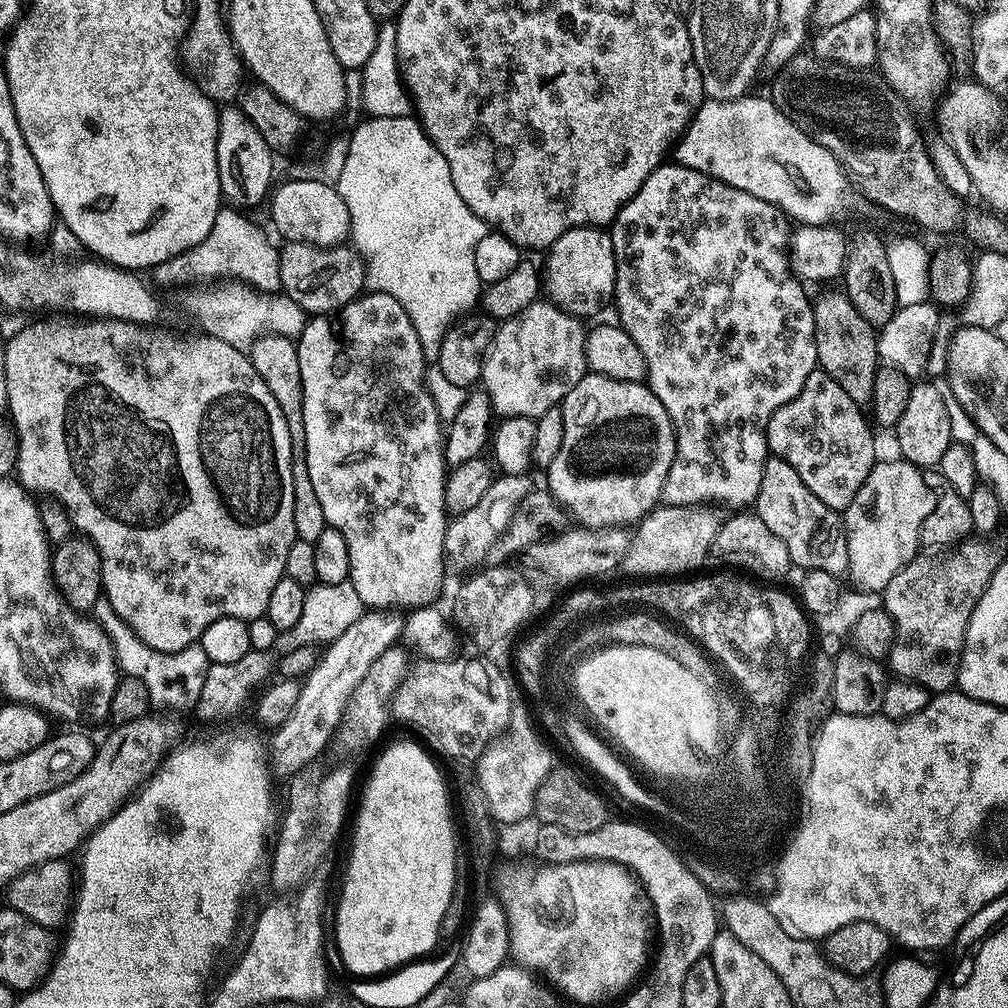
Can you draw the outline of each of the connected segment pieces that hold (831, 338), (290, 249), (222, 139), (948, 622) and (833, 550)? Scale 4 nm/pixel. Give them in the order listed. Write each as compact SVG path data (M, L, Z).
M843 291L832 292L814 304L816 317L816 359L819 367L830 374L861 406L872 403L874 378L878 367L877 333L855 310Z
M294 240L280 248L280 287L305 314L336 314L365 291L364 261L348 246L316 248Z
M224 106L219 109L218 122L218 174L220 190L235 205L256 204L269 195L272 184L272 159L274 153L266 146L266 138L258 132L258 126L246 118L243 107Z
M964 538L951 546L940 546L935 550L917 551L909 564L898 570L898 574L894 574L894 578L890 578L890 582L885 586L882 593L882 606L892 616L893 622L896 624L896 637L892 643L892 650L888 653L887 663L892 663L893 673L897 677L903 672L910 672L906 668L908 658L914 654L912 648L932 648L932 654L948 654L954 658L954 650L960 650L964 645L964 631L968 628L968 619L978 598L982 596L986 590L986 586L990 582L990 578L994 574L994 570L998 570L1000 563L1006 559L1006 552L1003 552L996 544L991 544L991 539L976 538L980 540L970 540Z
M769 455L762 470L762 486L758 486L754 511L770 526L771 532L786 542L786 550L790 550L790 558L797 569L826 570L835 577L847 571L848 547L841 517L810 494L806 482L798 478L790 462Z

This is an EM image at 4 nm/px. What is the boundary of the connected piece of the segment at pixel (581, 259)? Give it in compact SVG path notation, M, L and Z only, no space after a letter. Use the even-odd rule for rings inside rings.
M599 227L575 228L566 234L562 234L562 238L558 238L552 243L552 247L547 249L544 260L544 268L542 264L542 288L546 293L547 299L556 307L564 309L566 312L572 313L577 318L585 318L584 316L592 316L600 308L603 300L611 301L616 290L616 259L614 258L614 248L612 246L611 235L604 236Z

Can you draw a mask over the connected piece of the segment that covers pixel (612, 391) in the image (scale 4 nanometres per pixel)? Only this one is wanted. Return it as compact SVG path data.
M585 374L562 401L565 434L561 449L546 468L547 491L582 528L601 530L632 526L661 503L666 474L676 457L676 427L647 383Z

